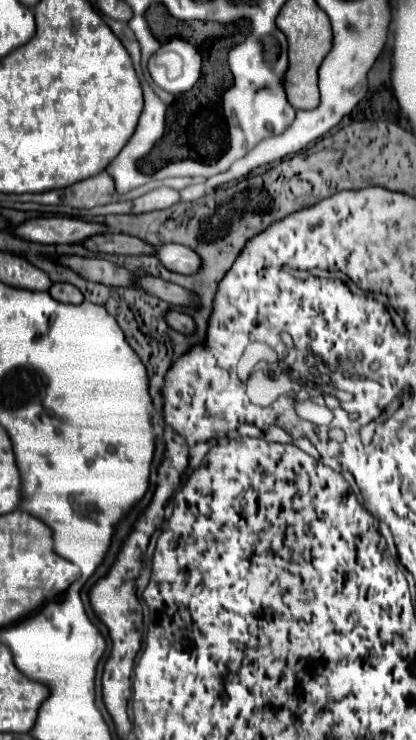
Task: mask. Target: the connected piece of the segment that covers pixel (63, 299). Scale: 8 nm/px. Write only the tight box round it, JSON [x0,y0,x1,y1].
[50,283,84,305]

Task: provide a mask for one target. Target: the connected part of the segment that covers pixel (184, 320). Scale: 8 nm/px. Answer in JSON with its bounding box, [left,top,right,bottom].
[164,309,194,333]

